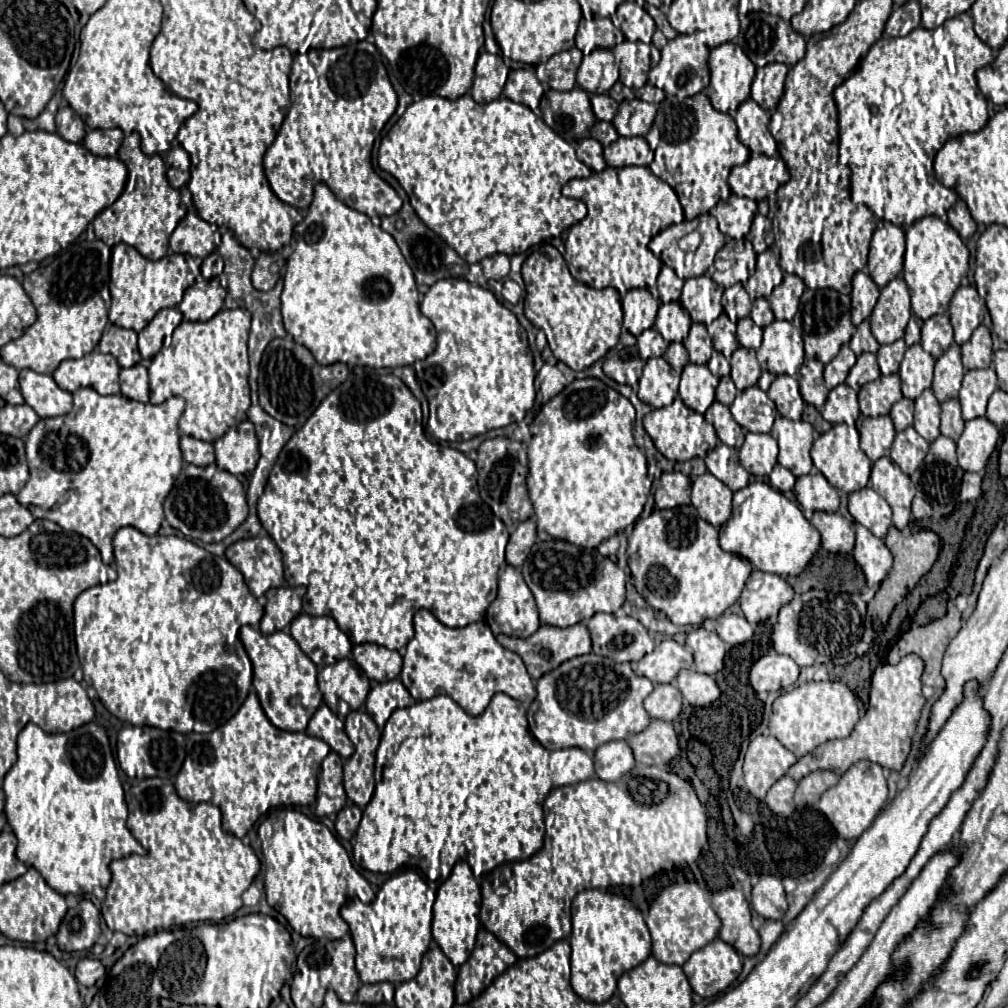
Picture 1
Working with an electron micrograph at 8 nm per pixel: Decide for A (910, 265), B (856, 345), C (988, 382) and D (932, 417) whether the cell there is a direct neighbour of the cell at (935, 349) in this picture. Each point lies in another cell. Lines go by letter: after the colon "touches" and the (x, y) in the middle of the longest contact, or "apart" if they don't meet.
A: touches (935, 315)
B: apart
C: apart
D: apart

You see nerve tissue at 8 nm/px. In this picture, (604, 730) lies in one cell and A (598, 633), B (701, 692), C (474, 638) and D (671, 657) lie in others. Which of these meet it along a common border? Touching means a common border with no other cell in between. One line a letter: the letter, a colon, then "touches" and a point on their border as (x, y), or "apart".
A: touches (608, 658)
B: apart
C: touches (536, 695)
D: touches (643, 676)

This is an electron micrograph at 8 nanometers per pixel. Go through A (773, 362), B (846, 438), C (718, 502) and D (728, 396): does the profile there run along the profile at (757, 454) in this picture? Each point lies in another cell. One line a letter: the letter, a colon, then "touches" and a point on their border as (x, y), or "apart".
A: apart
B: apart
C: apart
D: apart

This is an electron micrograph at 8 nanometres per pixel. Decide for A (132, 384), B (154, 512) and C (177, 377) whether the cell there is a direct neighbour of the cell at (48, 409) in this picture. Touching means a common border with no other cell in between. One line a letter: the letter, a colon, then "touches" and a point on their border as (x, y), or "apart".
A: apart
B: touches (72, 405)
C: apart

